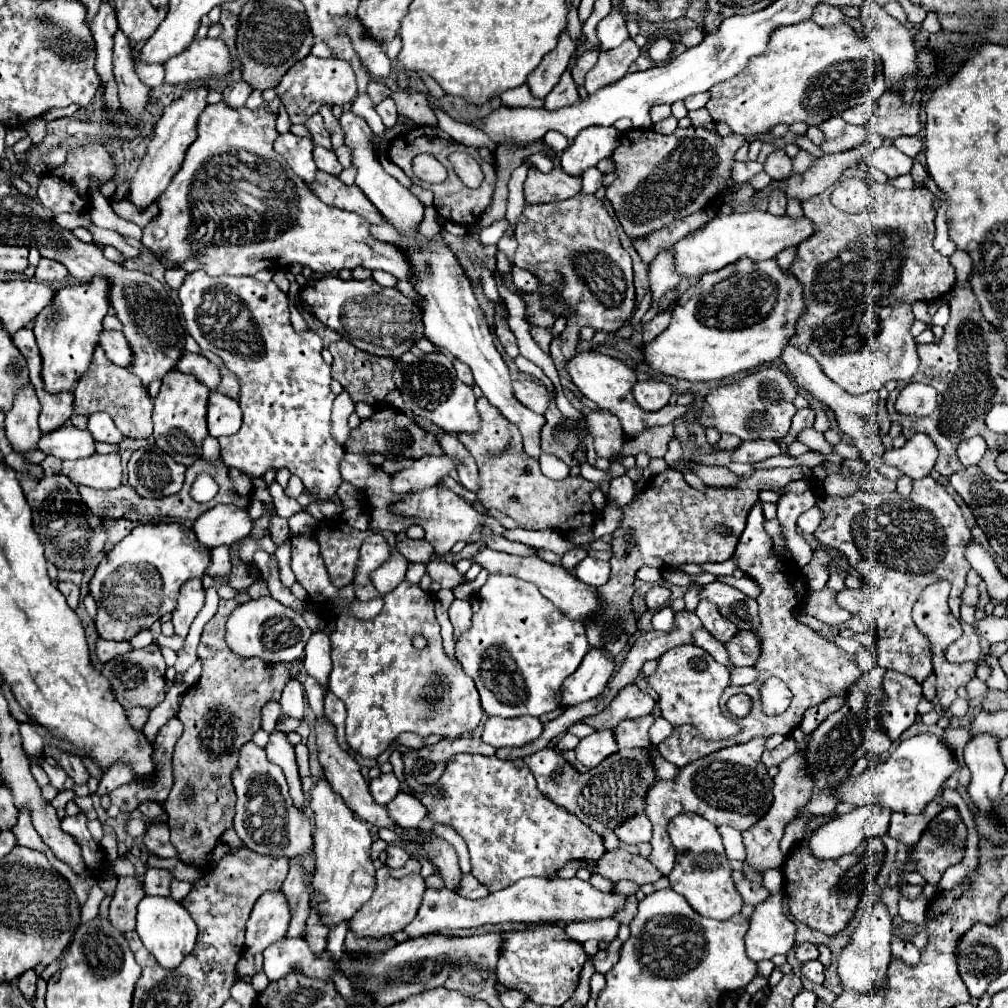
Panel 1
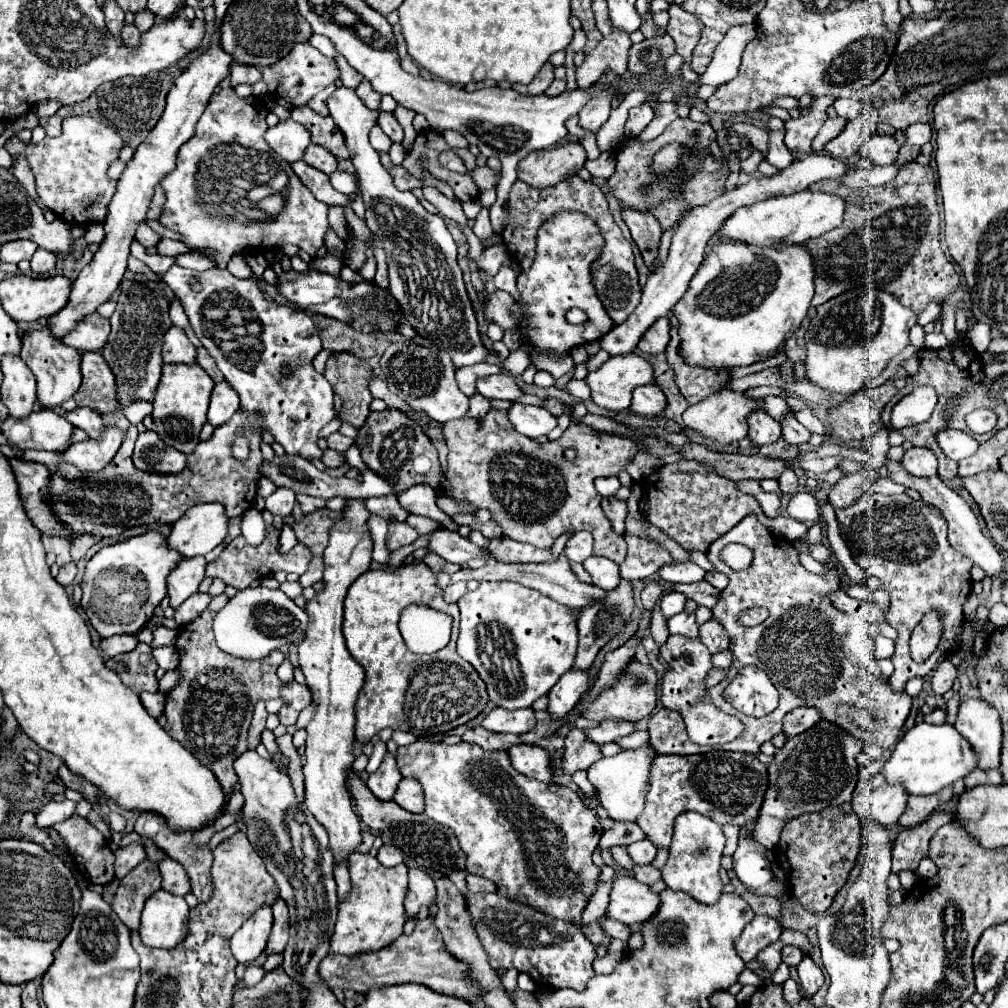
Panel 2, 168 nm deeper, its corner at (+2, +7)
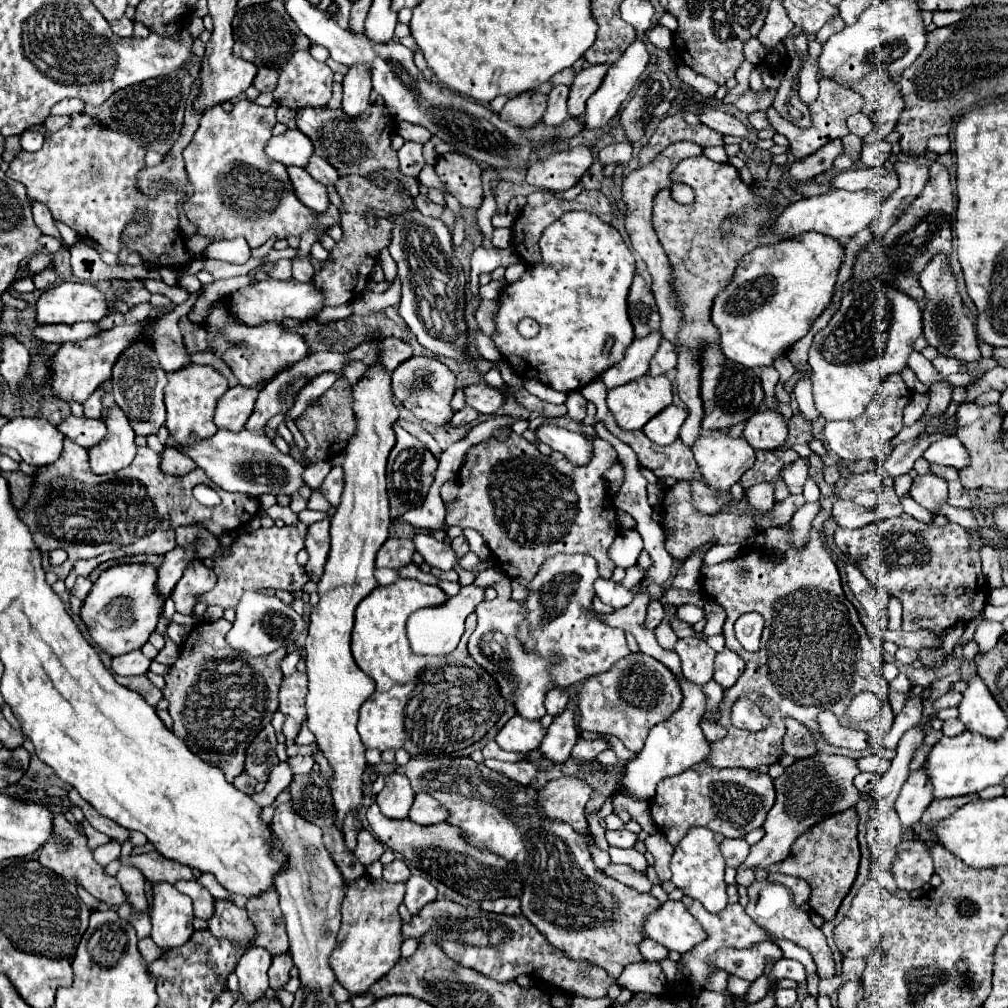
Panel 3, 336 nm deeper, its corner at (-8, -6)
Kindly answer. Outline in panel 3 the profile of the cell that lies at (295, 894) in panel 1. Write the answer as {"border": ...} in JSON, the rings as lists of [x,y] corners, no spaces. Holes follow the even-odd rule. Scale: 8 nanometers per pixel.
{"border":[[[289,951],[273,957],[273,965],[269,969],[269,985],[273,989],[281,989],[289,981],[289,971],[291,969],[293,969],[293,961],[291,961]]]}

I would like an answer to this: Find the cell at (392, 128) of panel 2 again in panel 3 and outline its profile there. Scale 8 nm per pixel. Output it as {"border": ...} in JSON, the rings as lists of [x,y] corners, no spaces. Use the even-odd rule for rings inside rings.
{"border":[[[407,141],[399,151],[399,169],[409,175],[409,177],[417,177],[421,167],[425,165],[423,161],[423,145],[415,143],[415,141]]]}

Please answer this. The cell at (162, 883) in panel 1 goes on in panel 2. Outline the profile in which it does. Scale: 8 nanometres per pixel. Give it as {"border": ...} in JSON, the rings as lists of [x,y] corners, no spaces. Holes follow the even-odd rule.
{"border":[[[169,856],[163,858],[163,862],[159,864],[161,876],[163,876],[163,888],[169,890],[175,896],[185,896],[191,892],[191,882],[187,872],[183,870],[183,866],[175,860],[171,860]]]}

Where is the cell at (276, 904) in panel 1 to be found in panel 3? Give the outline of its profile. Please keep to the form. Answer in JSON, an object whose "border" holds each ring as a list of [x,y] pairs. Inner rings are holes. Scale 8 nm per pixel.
{"border":[[[251,947],[239,961],[235,973],[241,983],[241,995],[245,1001],[253,1003],[263,999],[263,991],[269,987],[267,971],[273,955],[265,947]]]}

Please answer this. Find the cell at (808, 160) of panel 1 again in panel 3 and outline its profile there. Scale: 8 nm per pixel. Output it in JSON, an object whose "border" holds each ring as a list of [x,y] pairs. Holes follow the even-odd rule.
{"border":[[[819,81],[819,97],[817,97],[815,103],[809,105],[811,121],[813,121],[813,125],[809,129],[795,127],[787,119],[779,117],[779,113],[773,107],[767,111],[767,119],[771,121],[771,125],[775,127],[777,133],[781,133],[781,135],[785,135],[789,139],[789,151],[791,151],[791,155],[795,159],[805,159],[811,153],[815,153],[817,149],[821,149],[823,145],[827,145],[829,141],[833,141],[837,137],[845,137],[849,133],[845,121],[847,121],[849,115],[859,113],[861,105],[863,105],[863,97],[859,93],[855,93],[851,89],[845,89],[845,87],[839,87],[839,85],[833,85],[833,81]]]}

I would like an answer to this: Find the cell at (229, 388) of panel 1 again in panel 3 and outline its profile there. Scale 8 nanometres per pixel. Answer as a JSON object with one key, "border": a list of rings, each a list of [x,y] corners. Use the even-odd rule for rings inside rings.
{"border":[[[199,351],[199,353],[193,353],[191,359],[193,359],[193,363],[197,363],[197,365],[209,365],[209,367],[213,367],[215,371],[219,371],[219,373],[229,381],[229,387],[237,385],[237,379],[233,377],[233,373],[227,369],[227,365],[225,365],[213,351]]]}

